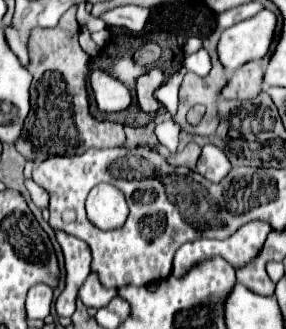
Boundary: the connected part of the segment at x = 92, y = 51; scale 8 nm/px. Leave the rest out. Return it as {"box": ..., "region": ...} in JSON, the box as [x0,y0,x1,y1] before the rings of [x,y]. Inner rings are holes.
{"box":[80,26,101,57],"region":[[[86,26],[80,28],[80,46],[90,56],[95,57],[99,55],[101,49],[96,45],[92,38],[90,38],[90,32]]]}

